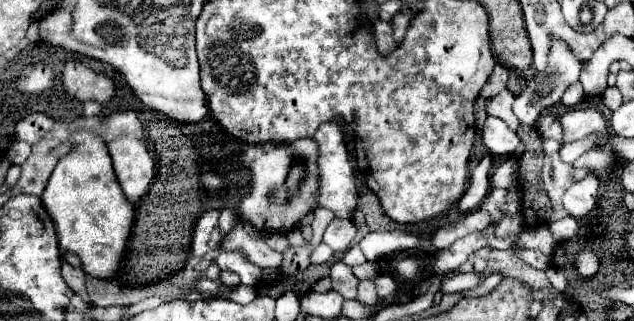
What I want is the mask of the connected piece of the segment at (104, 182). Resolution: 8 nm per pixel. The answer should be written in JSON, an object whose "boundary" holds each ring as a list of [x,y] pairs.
{"boundary":[[[77,132],[71,142],[77,142],[77,146],[57,162],[41,202],[55,224],[59,246],[81,258],[85,274],[111,280],[125,256],[135,206],[125,198],[117,182],[105,142],[89,132]]]}

